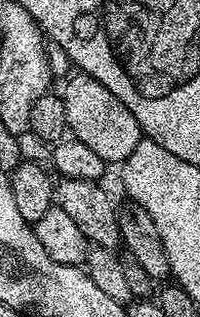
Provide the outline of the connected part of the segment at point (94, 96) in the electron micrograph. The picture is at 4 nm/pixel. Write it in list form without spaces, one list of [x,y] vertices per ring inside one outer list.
[[[76,72],[73,75],[61,91],[68,130],[81,143],[92,148],[107,164],[122,163],[133,153],[137,143],[143,140],[140,124],[129,111],[129,107],[125,107],[121,99],[117,99],[104,84],[87,73]]]

